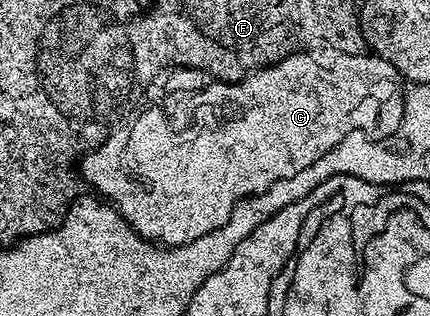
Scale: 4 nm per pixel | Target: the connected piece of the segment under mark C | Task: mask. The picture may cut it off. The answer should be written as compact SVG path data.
M296 53L285 57L280 63L272 63L270 67L260 67L259 70L250 72L245 79L208 82L209 85L204 91L195 91L192 95L183 95L180 99L173 100L171 111L166 111L163 107L151 107L148 111L143 112L140 110L134 116L134 118L136 117L135 124L127 131L127 144L123 147L123 163L131 175L122 175L119 172L119 139L118 134L112 133L98 147L82 156L82 178L85 180L86 186L88 183L89 186L96 187L96 189L91 189L98 192L104 200L109 201L110 206L123 216L124 221L141 238L165 247L180 247L197 241L197 237L205 237L205 233L227 223L233 209L242 199L248 199L251 195L269 189L269 185L273 185L277 181L293 177L293 173L301 173L301 169L309 169L309 165L313 165L313 161L317 161L317 157L325 157L325 153L329 153L329 149L333 149L333 145L340 143L349 133L364 131L372 139L388 139L392 133L399 130L405 110L405 80L399 70L393 65L389 65L389 61L385 61L380 55L366 54L343 55L340 59L333 60L328 67L319 67L318 61L310 59L307 53Z

